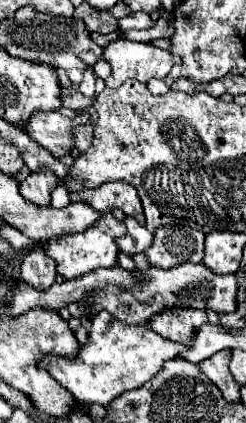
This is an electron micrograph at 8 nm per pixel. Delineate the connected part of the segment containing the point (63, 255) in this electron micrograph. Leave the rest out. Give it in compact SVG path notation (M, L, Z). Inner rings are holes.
M104 213L92 229L86 229L78 235L68 237L56 237L48 241L48 255L58 263L58 273L64 275L64 279L76 279L82 277L88 271L94 271L98 267L114 267L118 263L118 245L116 239L126 235L126 225L116 221L112 213Z

